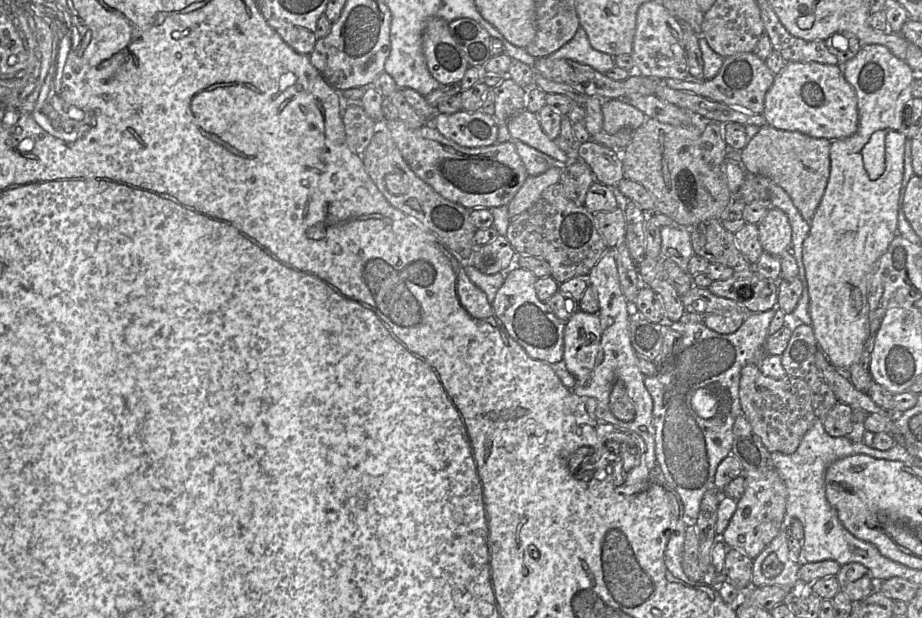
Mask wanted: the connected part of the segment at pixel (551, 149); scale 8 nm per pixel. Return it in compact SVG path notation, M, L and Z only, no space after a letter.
M524 109L512 116L506 123L511 141L521 141L550 156L561 166L567 166L576 159L565 154L542 130L536 114Z

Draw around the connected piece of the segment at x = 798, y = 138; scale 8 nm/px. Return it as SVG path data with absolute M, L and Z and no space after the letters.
M767 124L741 150L741 160L747 172L762 175L780 186L790 196L802 217L810 223L822 199L830 176L831 141L814 138L798 131L779 130Z

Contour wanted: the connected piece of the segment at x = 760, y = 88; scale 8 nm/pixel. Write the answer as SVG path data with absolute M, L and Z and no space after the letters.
M753 52L738 53L724 58L718 74L710 80L683 81L671 78L662 79L666 85L675 90L695 94L720 102L733 108L744 109L755 114L763 114L767 91L774 83L775 75Z

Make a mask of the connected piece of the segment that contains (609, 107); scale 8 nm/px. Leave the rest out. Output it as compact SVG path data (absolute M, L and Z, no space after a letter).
M603 100L603 131L615 134L622 129L637 130L648 118L642 111L622 100Z

